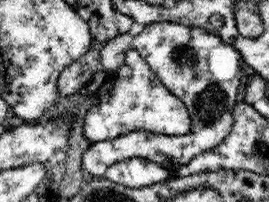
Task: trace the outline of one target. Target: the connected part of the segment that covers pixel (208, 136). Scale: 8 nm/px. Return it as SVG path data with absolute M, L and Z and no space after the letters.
M160 22L144 26L138 35L123 33L108 41L100 50L99 63L104 71L116 71L124 65L127 50L135 49L156 73L158 79L173 93L190 112L192 131L188 135L170 136L164 133L152 133L146 130L134 131L121 137L91 144L82 157L82 169L93 176L104 176L107 169L124 159L140 157L160 164L169 173L180 166L188 165L191 159L215 149L233 127L232 113L238 103L238 85L224 83L224 89L206 89L222 87L212 77L210 55L216 45L222 45L219 35L201 27L188 27L180 23Z

